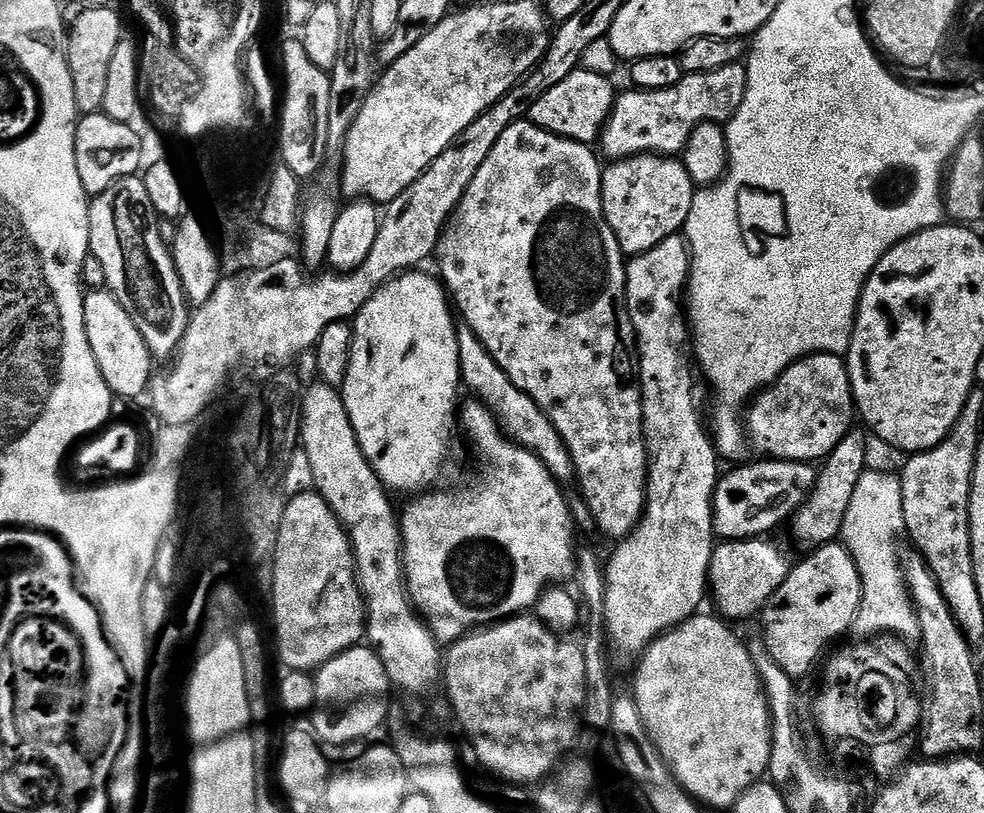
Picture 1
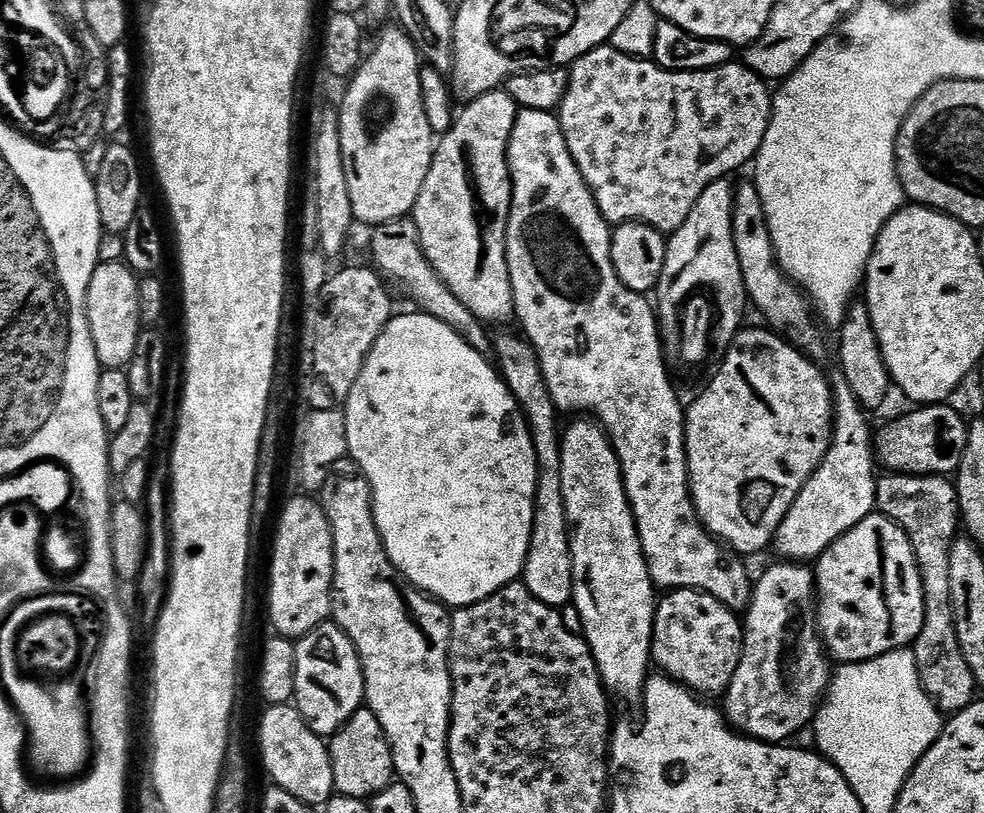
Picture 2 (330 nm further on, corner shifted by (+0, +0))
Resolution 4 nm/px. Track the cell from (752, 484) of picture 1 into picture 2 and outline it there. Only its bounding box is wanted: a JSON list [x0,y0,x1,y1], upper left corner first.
[874,403,968,477]

